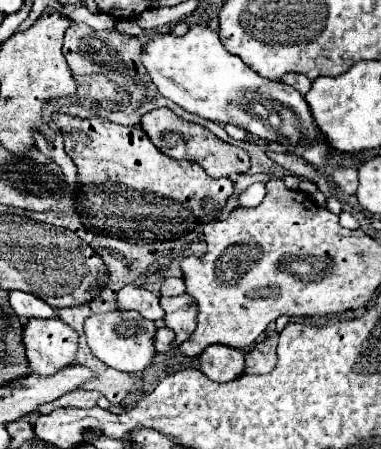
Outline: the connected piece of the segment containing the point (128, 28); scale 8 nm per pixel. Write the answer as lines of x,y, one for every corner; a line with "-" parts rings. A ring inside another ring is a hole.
116,20
115,29
119,32
122,32
131,36
138,36
143,33
142,28
140,28
137,23
131,20

